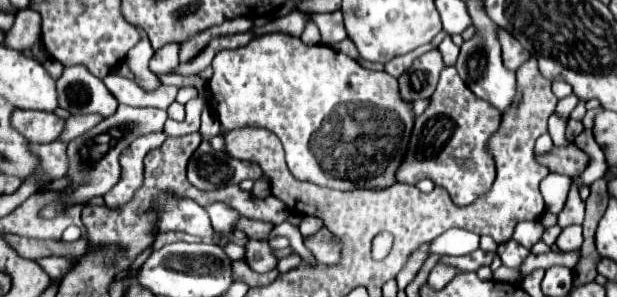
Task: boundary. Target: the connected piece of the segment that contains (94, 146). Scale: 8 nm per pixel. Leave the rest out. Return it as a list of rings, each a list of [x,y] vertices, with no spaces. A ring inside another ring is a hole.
[[[120,104],[116,114],[104,118],[98,126],[88,130],[84,136],[72,140],[68,144],[68,160],[70,160],[68,176],[72,178],[72,184],[68,186],[64,200],[68,200],[70,204],[88,204],[90,198],[104,196],[108,190],[112,190],[112,186],[120,182],[122,150],[126,150],[126,146],[130,146],[138,136],[162,132],[166,118],[168,112],[160,108],[132,108]]]

